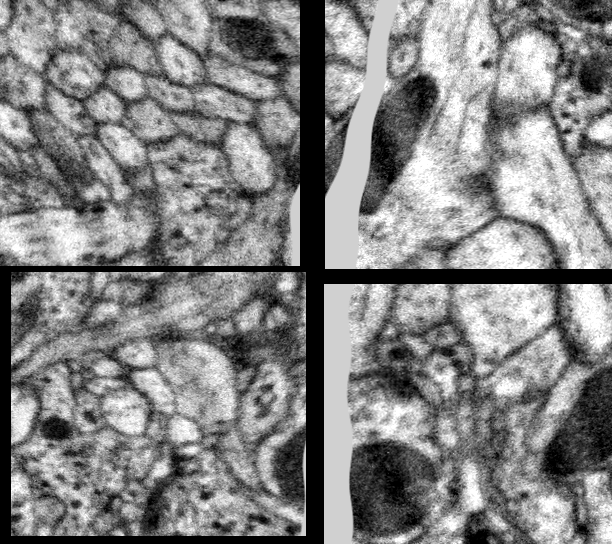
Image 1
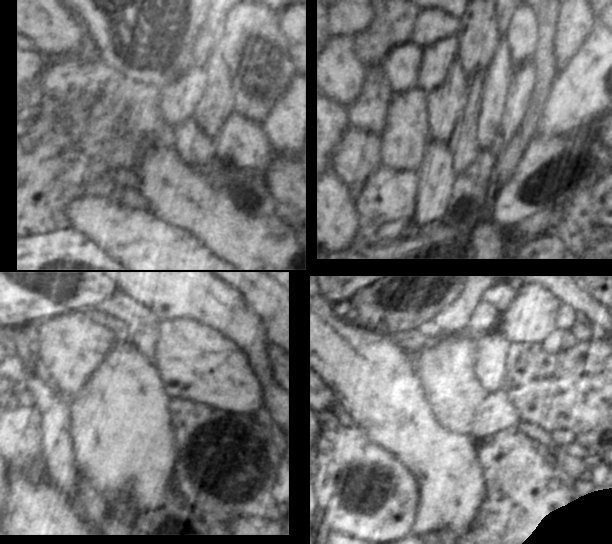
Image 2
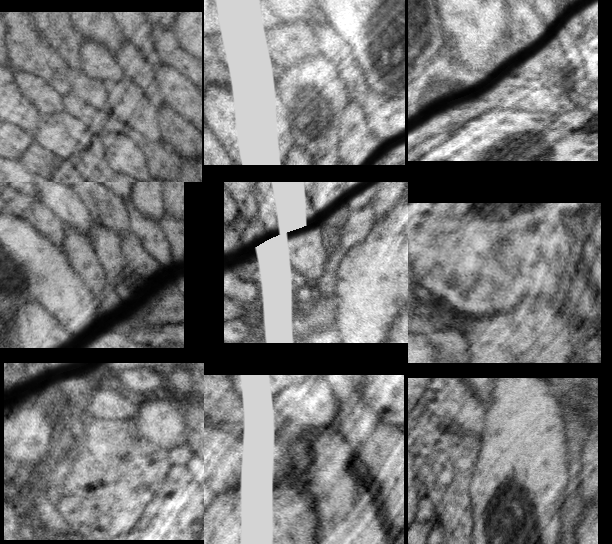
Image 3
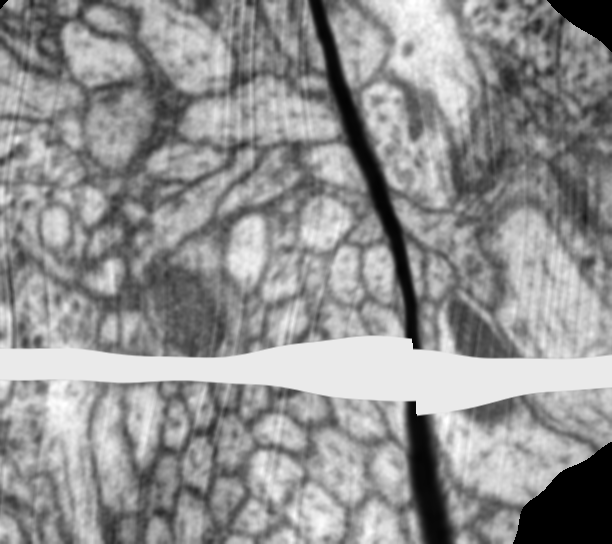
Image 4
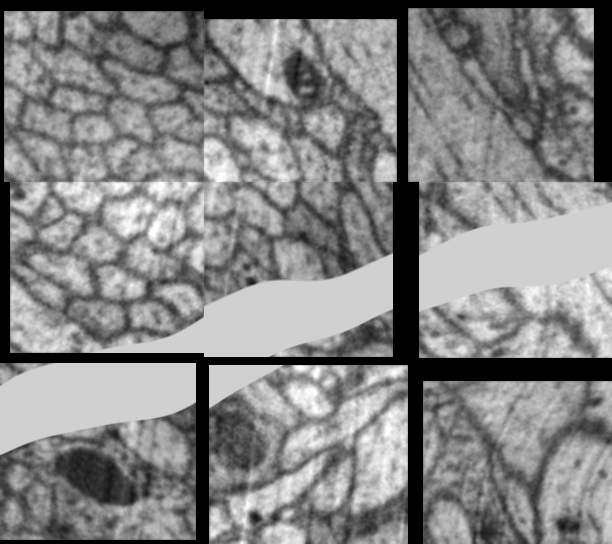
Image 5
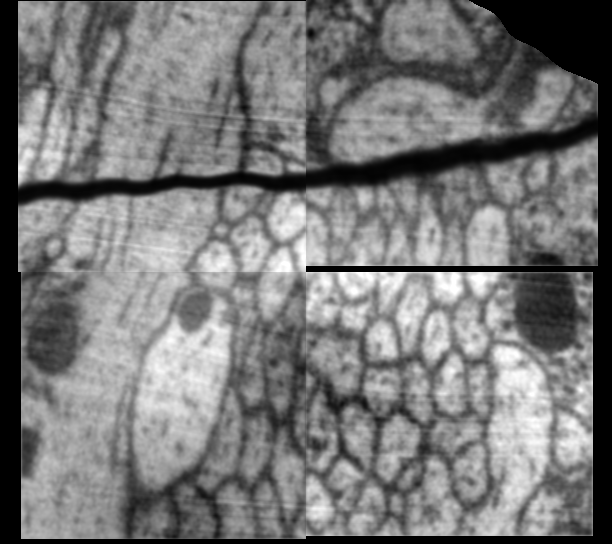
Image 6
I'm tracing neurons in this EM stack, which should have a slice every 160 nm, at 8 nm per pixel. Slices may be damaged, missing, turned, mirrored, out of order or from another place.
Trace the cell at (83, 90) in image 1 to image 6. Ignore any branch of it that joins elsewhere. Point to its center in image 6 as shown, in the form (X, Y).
(357, 429)

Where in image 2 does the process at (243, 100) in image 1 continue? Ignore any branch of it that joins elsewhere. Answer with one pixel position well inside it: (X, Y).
(323, 119)

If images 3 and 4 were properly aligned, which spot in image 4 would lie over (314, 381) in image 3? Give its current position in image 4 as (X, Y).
(251, 162)

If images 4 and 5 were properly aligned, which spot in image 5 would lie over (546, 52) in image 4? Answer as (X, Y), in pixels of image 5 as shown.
(549, 87)

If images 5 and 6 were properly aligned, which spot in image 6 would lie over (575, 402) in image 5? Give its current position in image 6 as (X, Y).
(235, 68)

